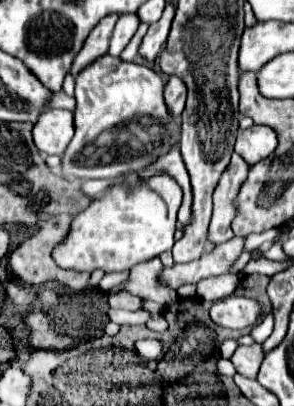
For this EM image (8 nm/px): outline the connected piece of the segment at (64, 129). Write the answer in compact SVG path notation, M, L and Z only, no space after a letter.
M66 109L44 111L32 129L34 145L48 155L62 155L74 133L72 117L74 113Z

